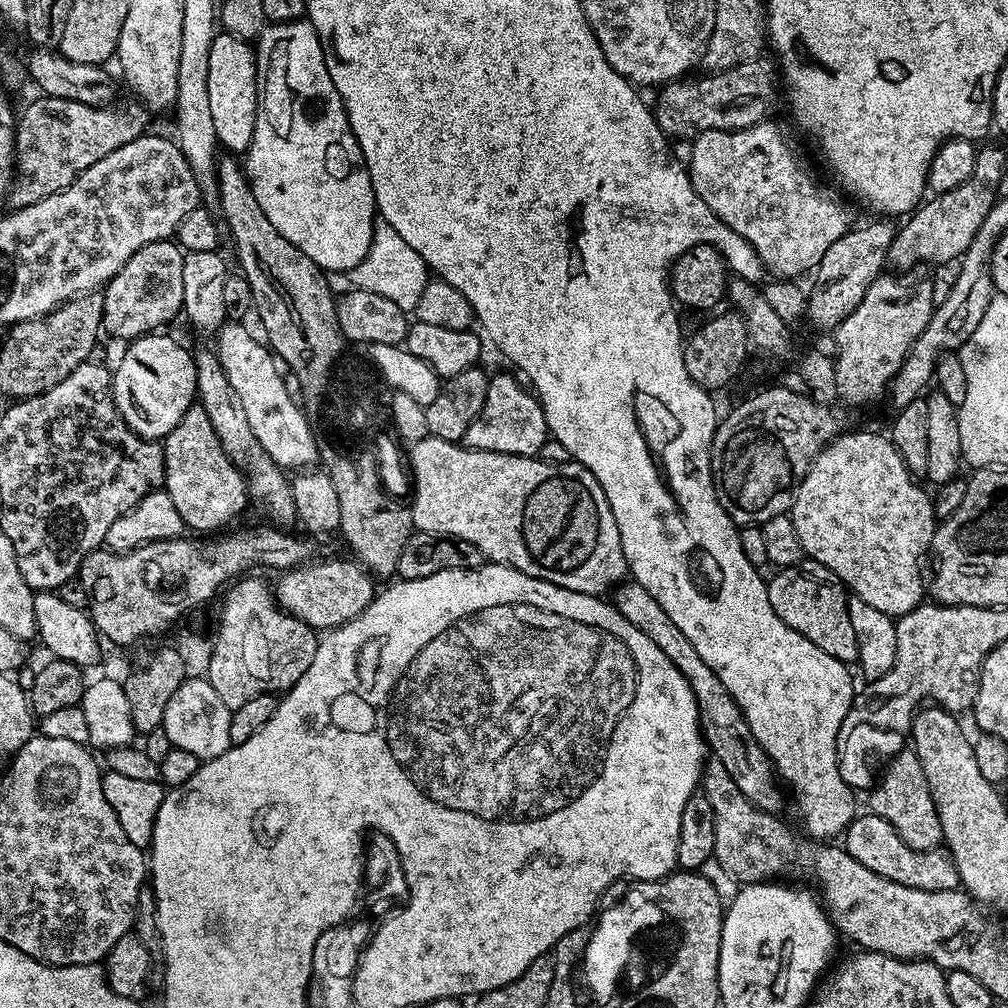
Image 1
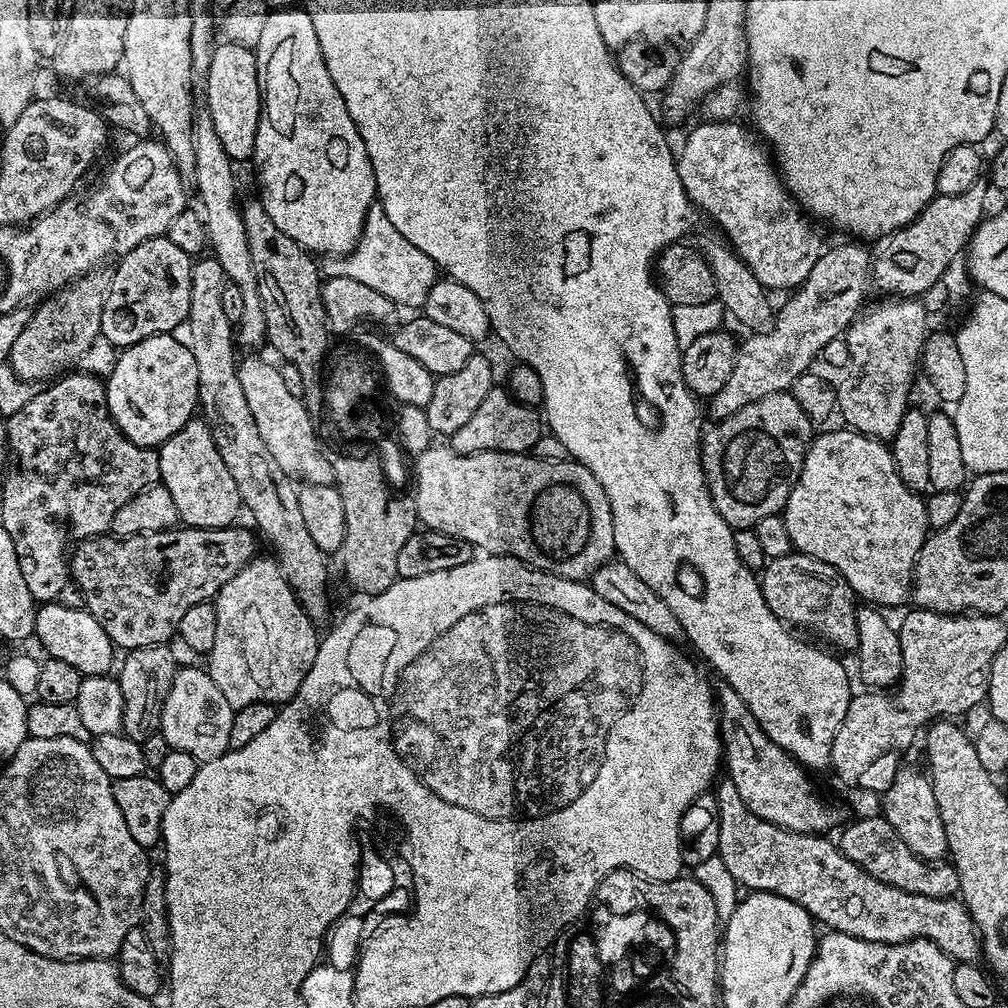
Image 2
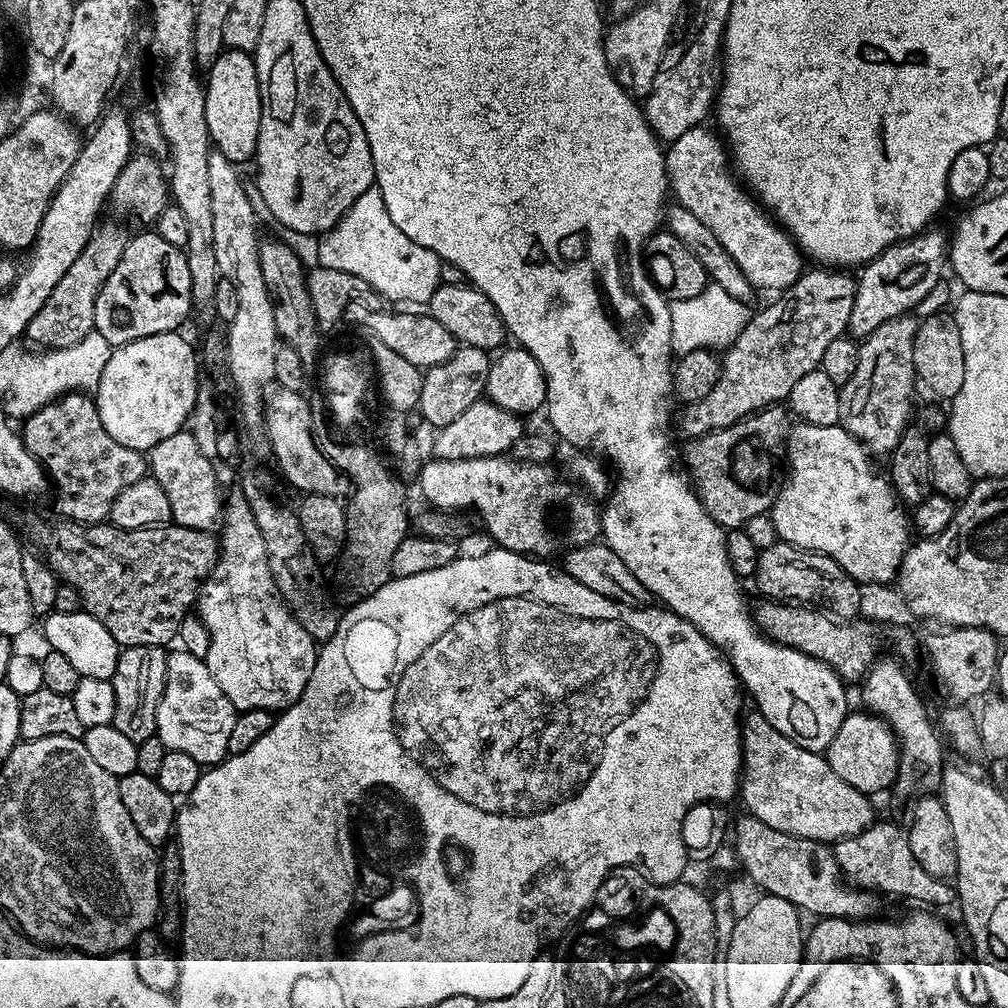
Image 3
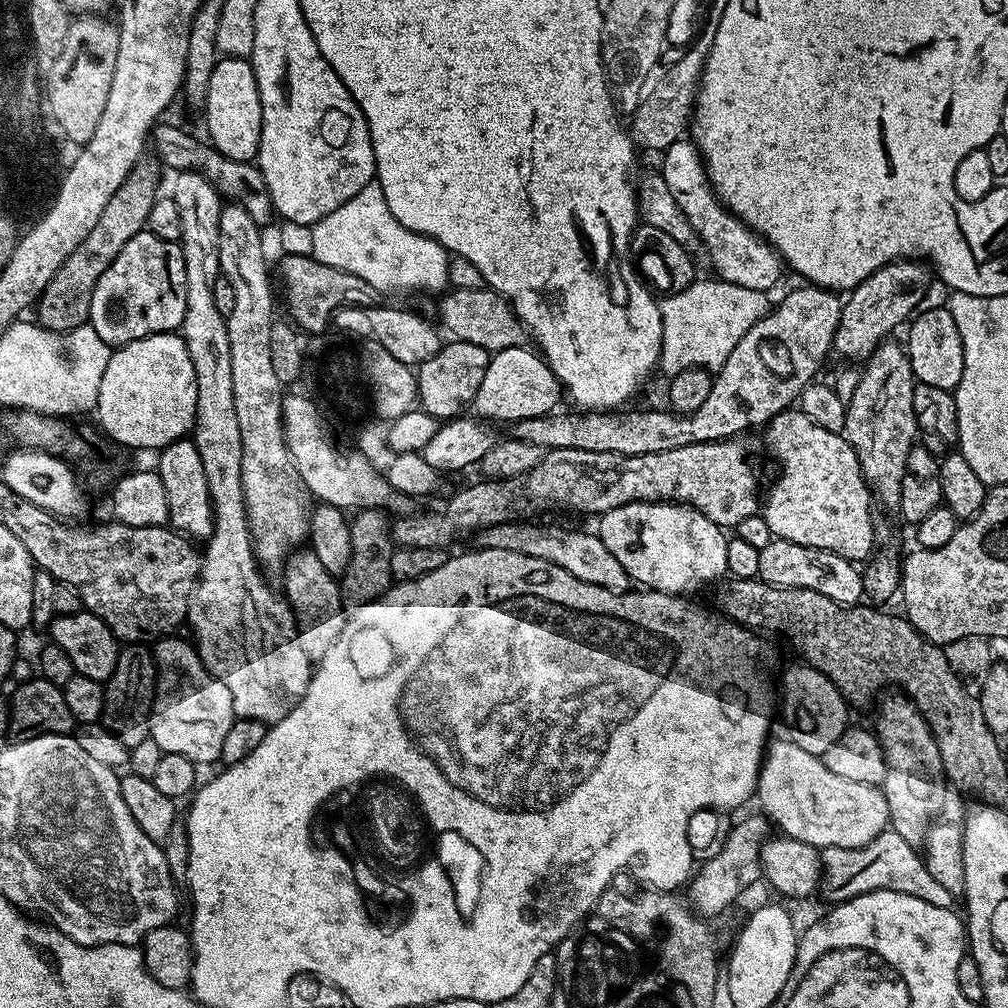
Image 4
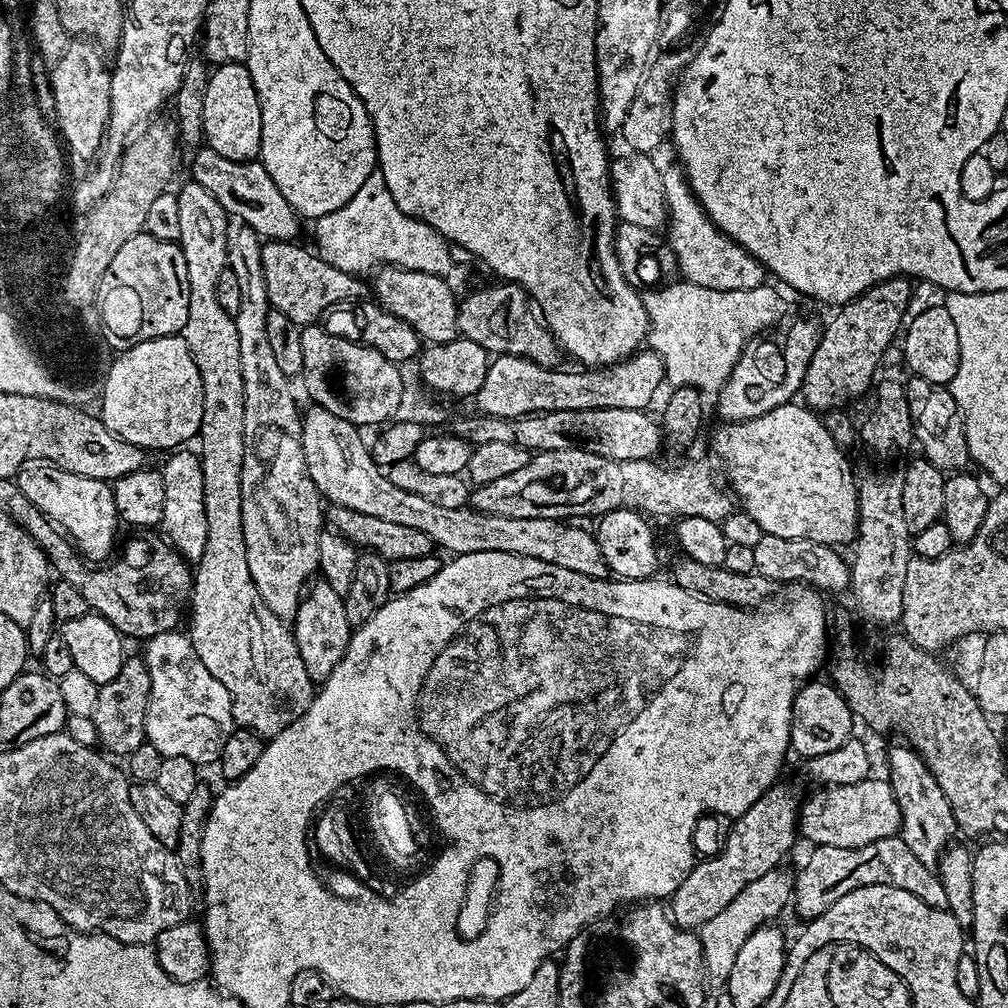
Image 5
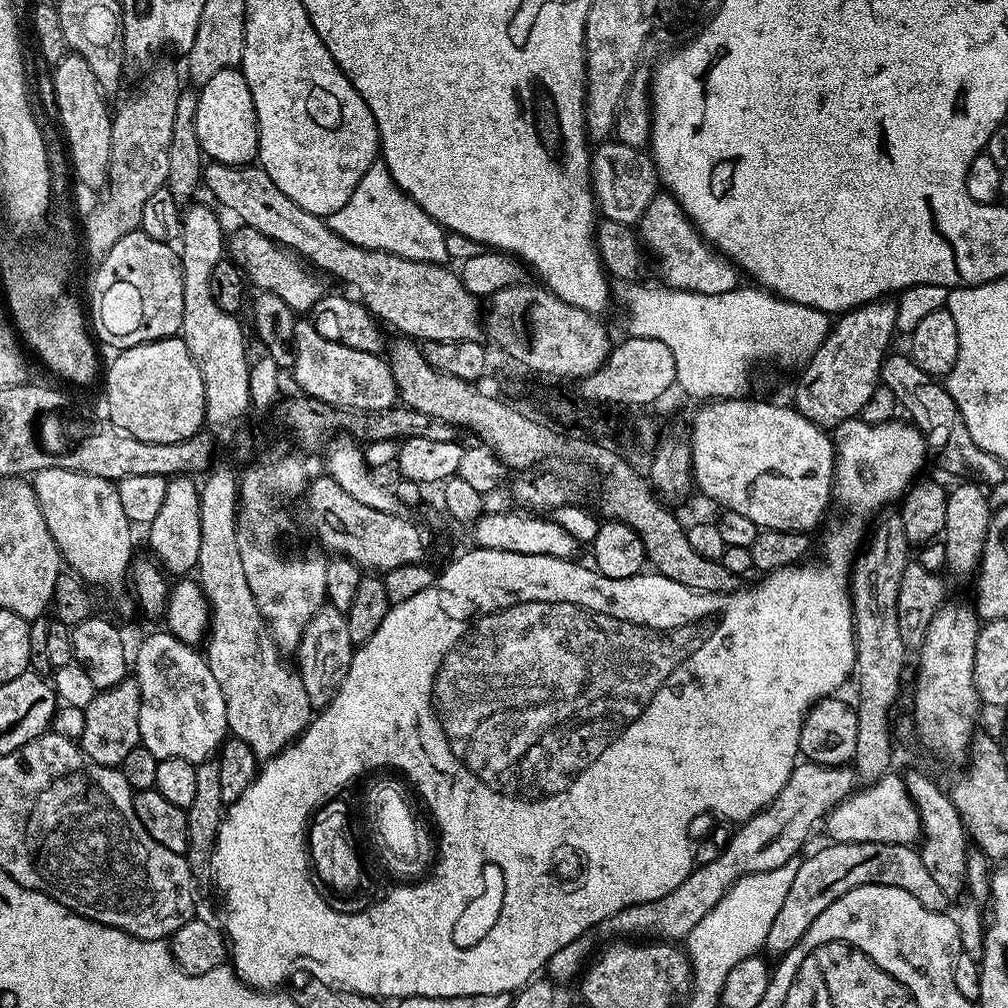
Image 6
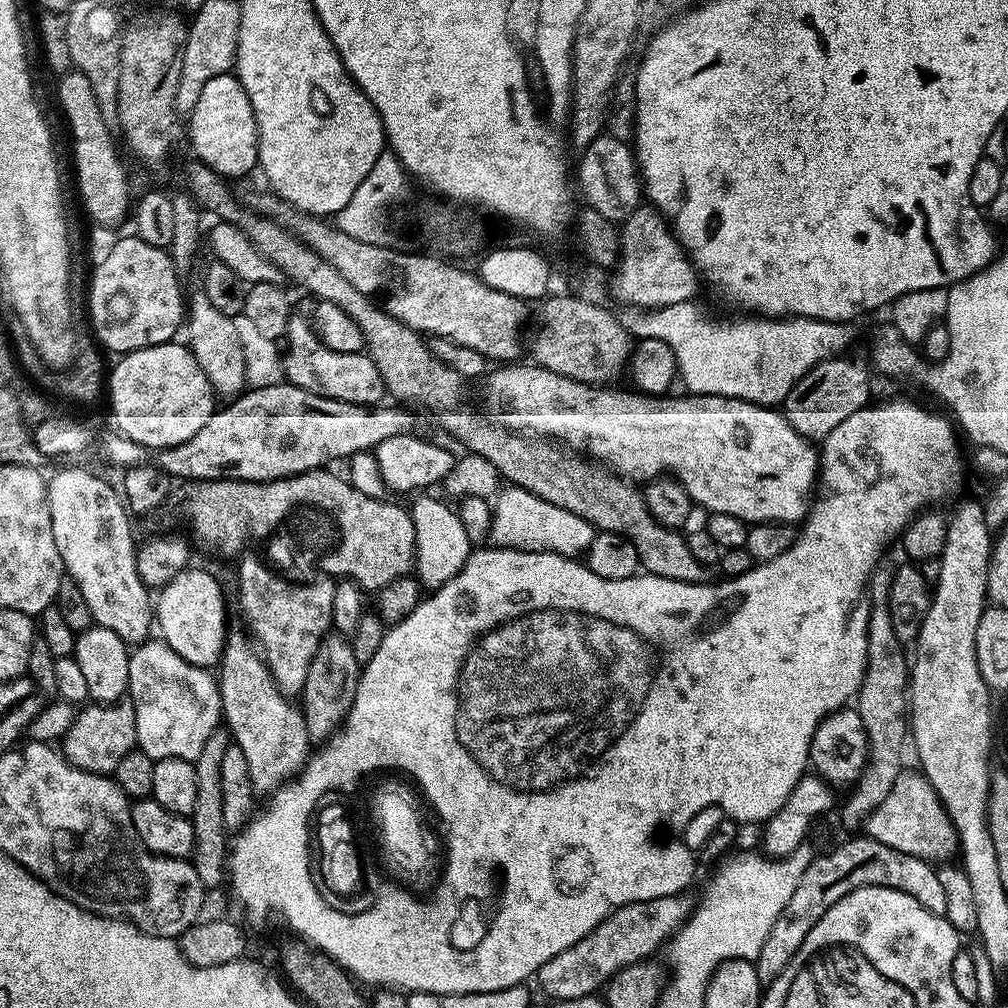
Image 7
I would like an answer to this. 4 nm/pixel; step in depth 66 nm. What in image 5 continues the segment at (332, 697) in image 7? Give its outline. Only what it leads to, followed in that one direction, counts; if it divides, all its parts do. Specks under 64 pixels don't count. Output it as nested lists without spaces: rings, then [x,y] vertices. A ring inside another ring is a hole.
[[[322,578],[317,579],[301,596],[294,617],[294,635],[298,654],[302,654],[306,674],[310,674],[314,682],[322,682],[331,674],[334,666],[338,666],[353,631],[353,625],[349,624],[346,618],[343,595],[334,591]]]

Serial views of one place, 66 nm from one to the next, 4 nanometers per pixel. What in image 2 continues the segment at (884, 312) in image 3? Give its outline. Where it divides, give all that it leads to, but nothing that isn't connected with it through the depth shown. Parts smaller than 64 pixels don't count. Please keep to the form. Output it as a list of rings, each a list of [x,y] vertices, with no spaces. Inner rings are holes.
[[[977,186],[966,194],[935,195],[915,220],[899,228],[883,241],[884,249],[875,253],[870,273],[871,283],[880,294],[892,298],[920,298],[939,280],[945,279],[948,267],[972,243],[972,235],[986,218],[984,203],[989,189]]]

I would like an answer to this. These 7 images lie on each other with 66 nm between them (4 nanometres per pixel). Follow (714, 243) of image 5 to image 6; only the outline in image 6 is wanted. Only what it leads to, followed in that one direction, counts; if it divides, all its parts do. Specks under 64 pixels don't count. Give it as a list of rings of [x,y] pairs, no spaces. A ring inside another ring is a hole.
[[[667,190],[657,191],[656,197],[642,214],[638,225],[638,235],[643,247],[656,255],[660,263],[663,283],[677,292],[697,292],[698,294],[726,294],[734,290],[742,280],[742,273],[731,260],[716,251],[688,221],[688,215],[678,206],[678,202]]]

